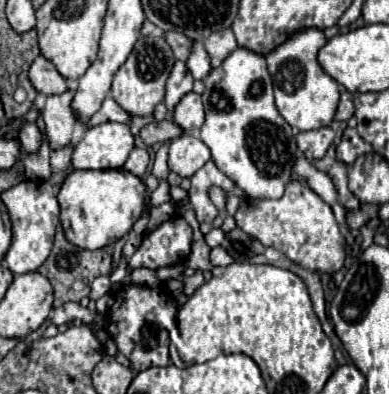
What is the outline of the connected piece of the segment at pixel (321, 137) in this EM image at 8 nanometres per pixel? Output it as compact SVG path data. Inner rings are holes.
M319 128L319 130L309 130L309 132L299 132L295 138L297 138L299 150L307 156L307 160L315 160L315 158L325 156L335 134L331 128Z

